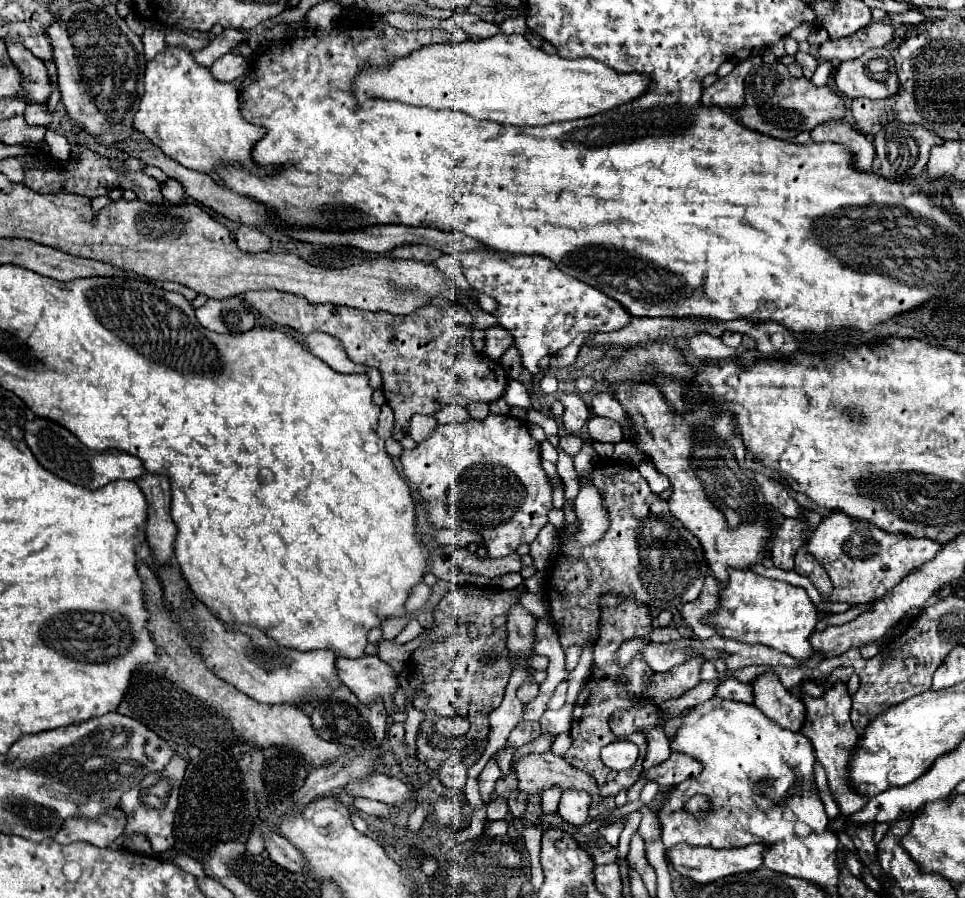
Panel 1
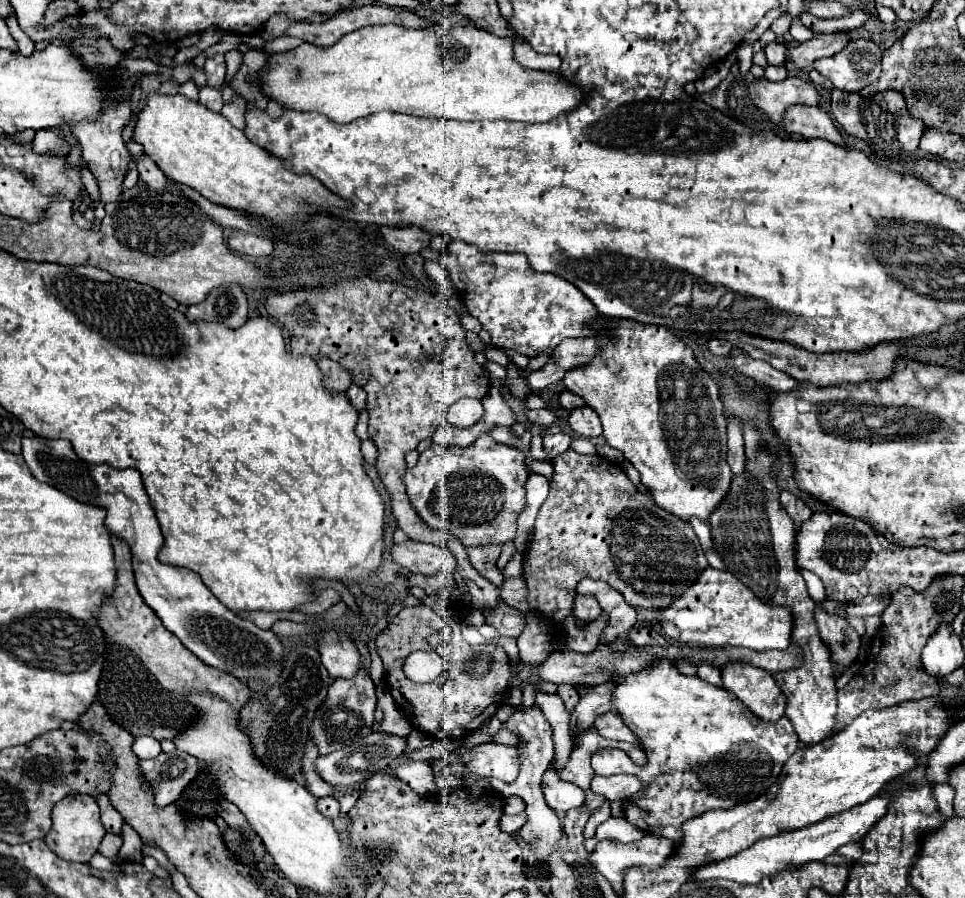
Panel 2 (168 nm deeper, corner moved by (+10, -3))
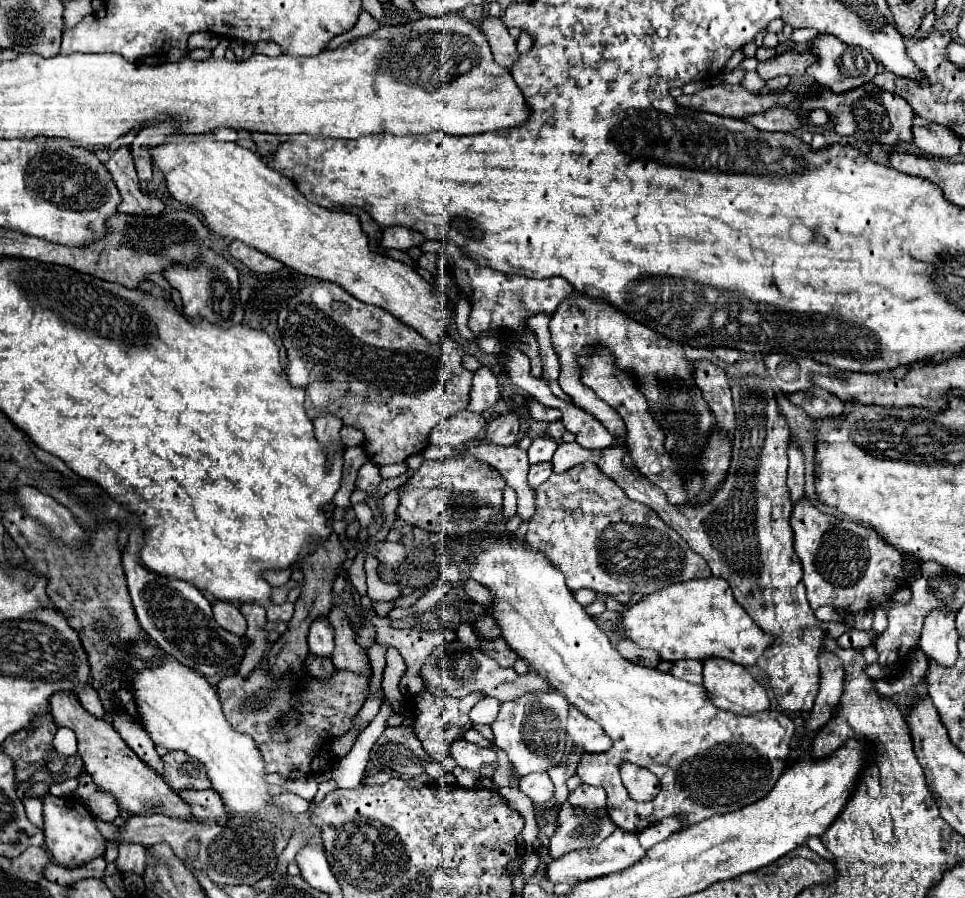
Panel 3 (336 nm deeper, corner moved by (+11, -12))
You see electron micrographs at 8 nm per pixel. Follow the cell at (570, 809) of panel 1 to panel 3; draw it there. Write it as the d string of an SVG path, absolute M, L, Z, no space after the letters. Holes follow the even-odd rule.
M532 772L528 776L522 776L520 790L538 804L550 802L554 796L554 784L546 772Z

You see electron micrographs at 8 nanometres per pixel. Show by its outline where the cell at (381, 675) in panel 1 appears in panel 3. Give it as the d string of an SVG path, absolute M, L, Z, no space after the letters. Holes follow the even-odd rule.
M326 616L312 620L308 632L308 648L316 656L332 656L334 650L334 630Z

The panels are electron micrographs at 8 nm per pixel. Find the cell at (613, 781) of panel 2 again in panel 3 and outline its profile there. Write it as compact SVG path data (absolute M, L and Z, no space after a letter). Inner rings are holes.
M582 784L574 792L570 792L568 802L570 802L572 808L582 808L586 812L596 812L596 810L604 808L604 804L606 804L604 788Z

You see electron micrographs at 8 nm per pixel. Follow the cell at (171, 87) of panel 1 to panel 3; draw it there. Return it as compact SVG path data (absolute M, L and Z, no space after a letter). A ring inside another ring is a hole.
M212 134L174 136L172 142L152 148L152 160L166 176L170 194L178 202L184 202L196 208L198 212L202 212L212 232L232 240L240 240L268 254L270 258L280 260L284 266L304 276L328 280L342 286L356 300L384 308L394 318L402 320L406 326L420 332L420 336L424 336L432 344L438 344L442 338L448 336L450 308L442 302L438 292L412 266L372 252L368 246L368 236L360 228L358 216L352 216L346 212L332 212L318 204L312 204L310 200L304 198L304 194L296 188L296 184L290 178L272 170L252 150L246 150L234 142L218 142L214 140Z

